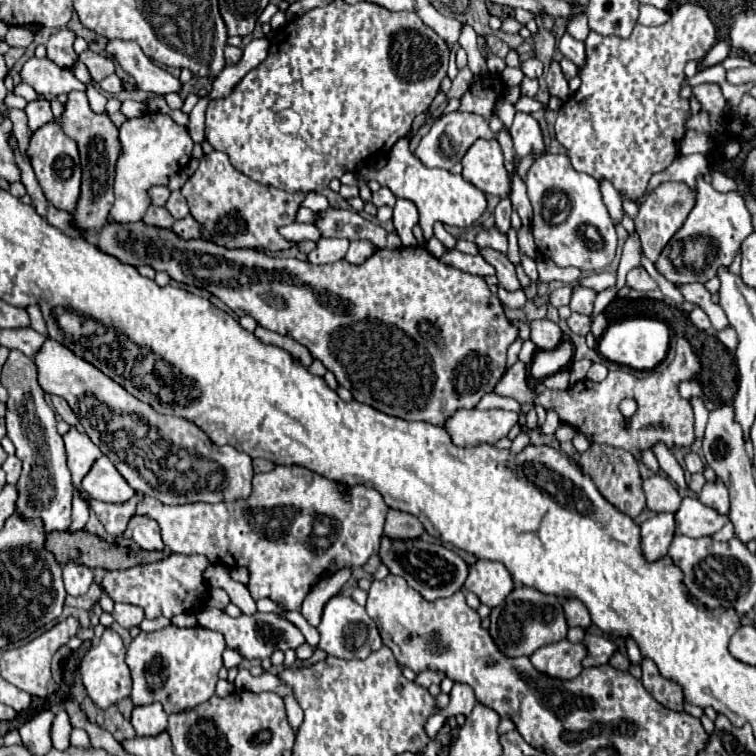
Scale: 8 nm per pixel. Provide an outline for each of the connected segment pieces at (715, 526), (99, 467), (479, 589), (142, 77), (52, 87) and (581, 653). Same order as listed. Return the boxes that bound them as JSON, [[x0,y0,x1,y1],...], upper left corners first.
[[675,497,729,537],[81,457,135,503],[465,561,515,607],[107,41,183,95],[19,57,85,97],[531,641,587,679]]

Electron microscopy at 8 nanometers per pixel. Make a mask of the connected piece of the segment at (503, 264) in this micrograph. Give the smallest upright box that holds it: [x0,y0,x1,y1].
[481,249,521,291]

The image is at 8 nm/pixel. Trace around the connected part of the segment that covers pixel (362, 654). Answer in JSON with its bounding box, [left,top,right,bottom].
[317,595,383,659]

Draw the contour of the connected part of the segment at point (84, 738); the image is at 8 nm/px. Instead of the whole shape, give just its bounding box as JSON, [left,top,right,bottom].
[71,729,91,747]

